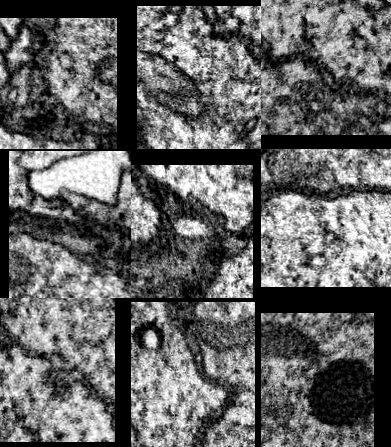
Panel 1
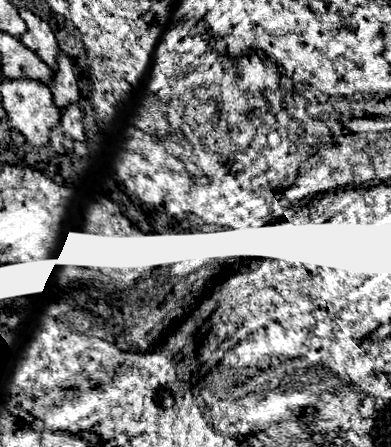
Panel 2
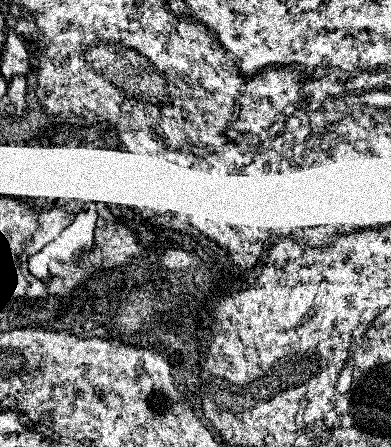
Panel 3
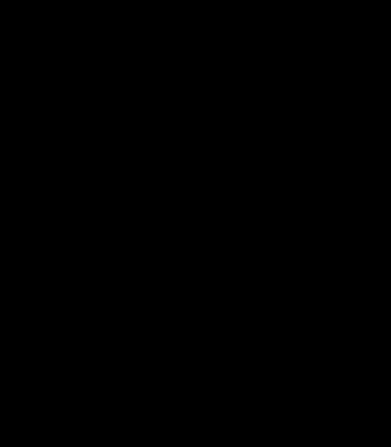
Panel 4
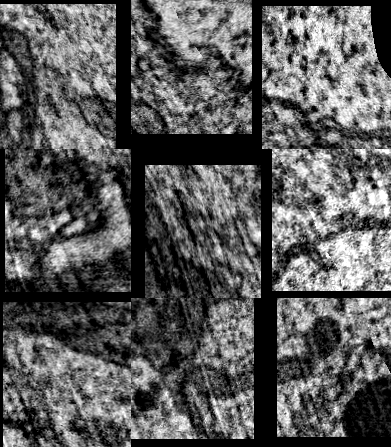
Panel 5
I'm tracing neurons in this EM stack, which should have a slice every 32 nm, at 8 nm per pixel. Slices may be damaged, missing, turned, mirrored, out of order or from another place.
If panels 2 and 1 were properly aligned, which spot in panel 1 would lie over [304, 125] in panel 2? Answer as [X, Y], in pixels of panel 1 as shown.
[337, 116]

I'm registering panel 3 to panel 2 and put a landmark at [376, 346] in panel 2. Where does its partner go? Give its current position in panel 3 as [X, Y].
[381, 332]

